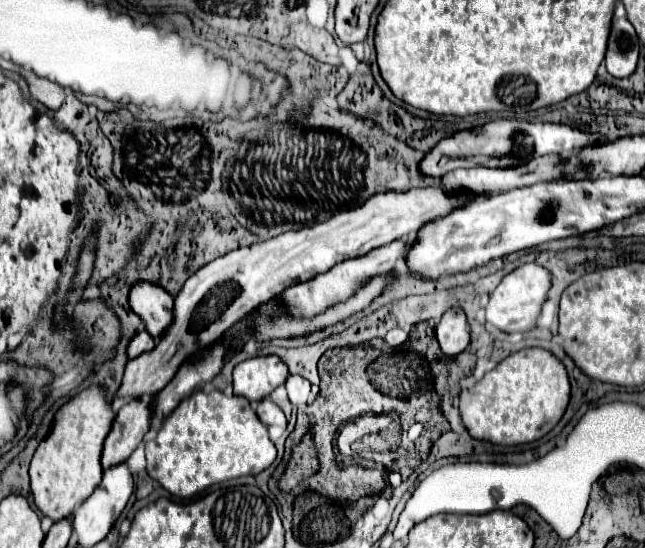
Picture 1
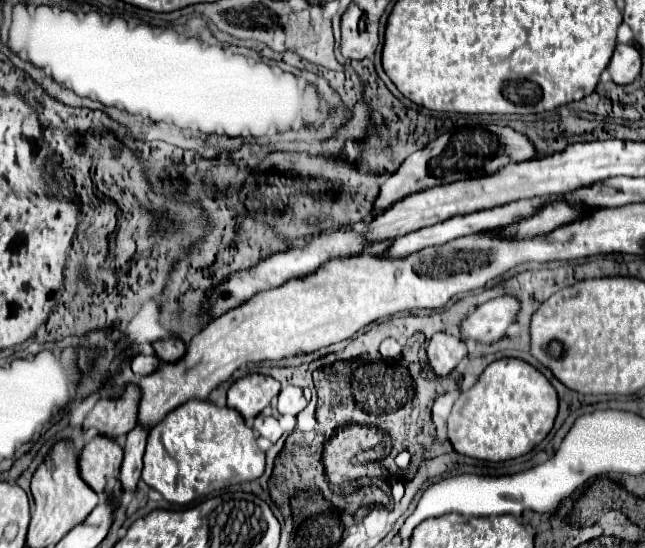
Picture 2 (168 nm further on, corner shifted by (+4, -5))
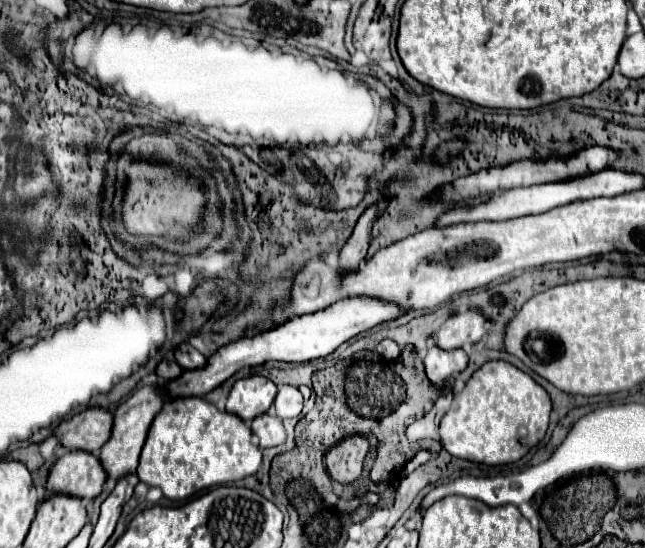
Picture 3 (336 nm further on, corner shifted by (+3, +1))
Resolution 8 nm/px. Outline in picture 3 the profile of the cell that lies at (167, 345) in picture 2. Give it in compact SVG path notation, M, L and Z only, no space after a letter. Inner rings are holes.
M189 343L179 345L175 359L183 369L201 369L207 365L207 357L203 353L199 353L195 347L191 347Z

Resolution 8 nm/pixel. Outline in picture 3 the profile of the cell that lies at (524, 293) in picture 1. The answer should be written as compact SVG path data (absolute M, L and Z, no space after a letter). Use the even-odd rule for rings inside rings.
M471 309L461 315L449 317L435 333L435 345L439 349L451 351L459 349L465 343L477 343L485 335L485 317L477 313L477 309Z

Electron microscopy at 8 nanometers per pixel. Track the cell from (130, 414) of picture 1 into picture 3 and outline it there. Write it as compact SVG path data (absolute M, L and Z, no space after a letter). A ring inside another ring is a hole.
M67 451L51 465L43 499L53 495L71 495L91 501L101 493L103 485L105 473L101 473L101 463L97 457L89 453Z

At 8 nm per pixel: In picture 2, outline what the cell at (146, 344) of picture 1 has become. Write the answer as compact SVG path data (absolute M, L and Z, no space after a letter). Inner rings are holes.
M138 353L138 355L132 357L130 367L132 367L134 375L144 377L144 375L148 375L148 373L152 373L152 371L156 369L156 363L158 363L158 361L160 361L160 359L158 359L156 355L144 355L144 353Z

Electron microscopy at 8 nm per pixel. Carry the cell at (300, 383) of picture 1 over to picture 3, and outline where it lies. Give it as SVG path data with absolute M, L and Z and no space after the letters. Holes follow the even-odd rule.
M283 385L283 387L279 387L279 393L277 393L273 405L275 405L275 411L277 411L279 419L297 417L303 409L303 395L299 393L297 387Z

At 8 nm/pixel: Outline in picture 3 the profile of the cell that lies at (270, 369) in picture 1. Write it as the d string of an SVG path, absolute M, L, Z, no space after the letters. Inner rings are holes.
M261 375L239 379L229 393L227 411L243 421L251 421L271 407L275 395L277 385Z

